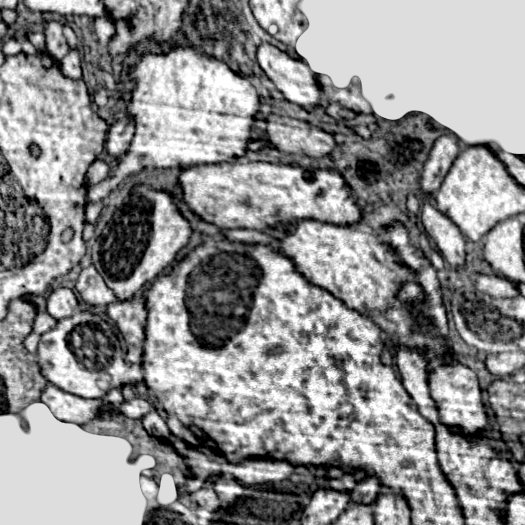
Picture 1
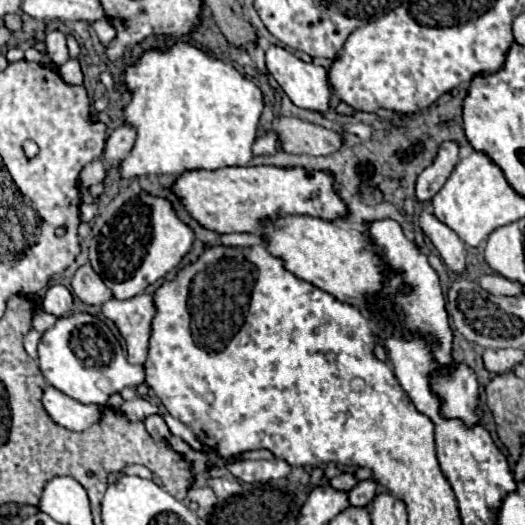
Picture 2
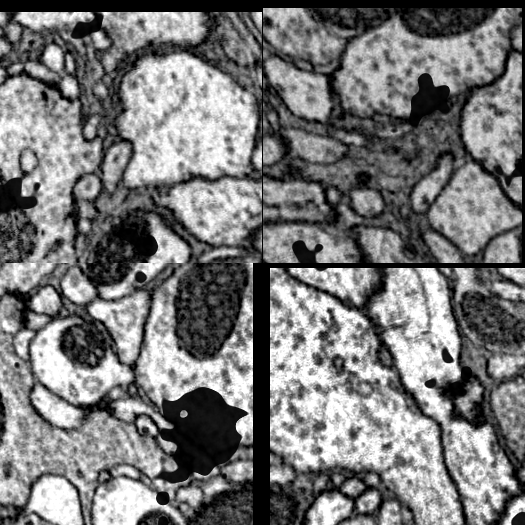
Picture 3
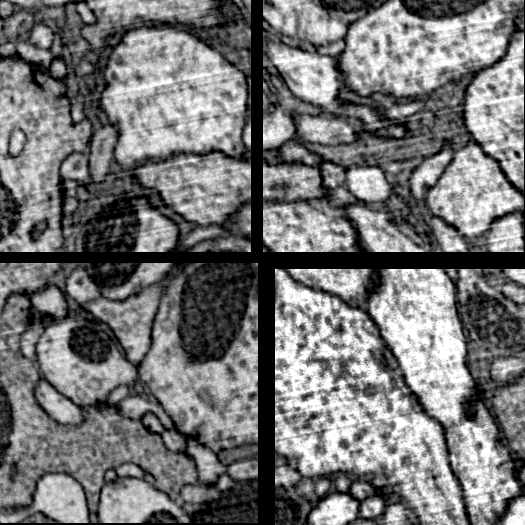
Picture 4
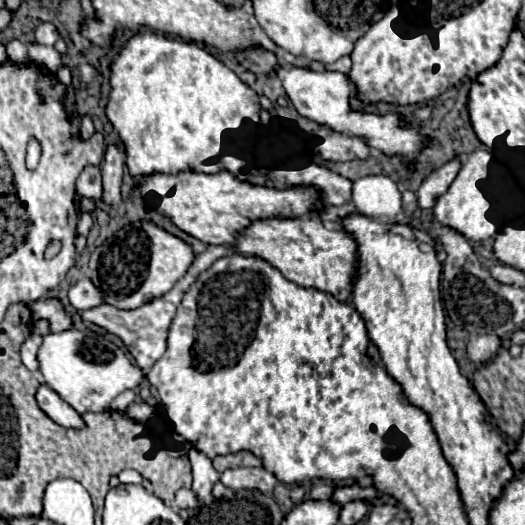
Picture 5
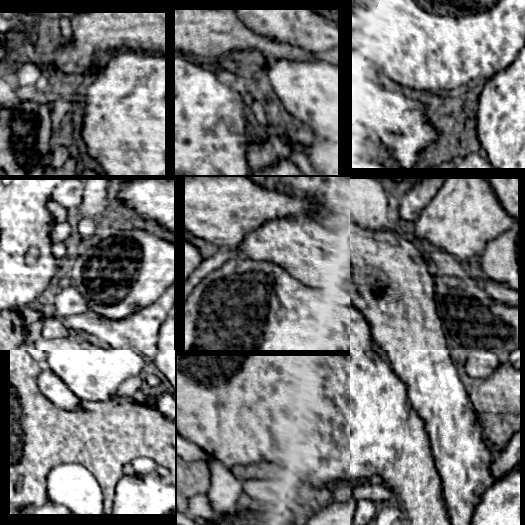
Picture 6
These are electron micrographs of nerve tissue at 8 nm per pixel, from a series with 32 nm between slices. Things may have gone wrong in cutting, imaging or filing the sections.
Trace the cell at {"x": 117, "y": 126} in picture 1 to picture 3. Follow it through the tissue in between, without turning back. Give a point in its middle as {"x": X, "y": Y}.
{"x": 117, "y": 158}

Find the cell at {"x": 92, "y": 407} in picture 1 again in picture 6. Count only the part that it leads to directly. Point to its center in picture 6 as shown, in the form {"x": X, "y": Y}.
{"x": 57, "y": 392}

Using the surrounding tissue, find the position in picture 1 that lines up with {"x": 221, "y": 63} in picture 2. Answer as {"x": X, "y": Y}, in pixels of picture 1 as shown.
{"x": 215, "y": 60}

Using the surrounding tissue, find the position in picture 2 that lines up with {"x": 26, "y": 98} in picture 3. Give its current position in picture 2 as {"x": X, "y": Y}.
{"x": 27, "y": 87}

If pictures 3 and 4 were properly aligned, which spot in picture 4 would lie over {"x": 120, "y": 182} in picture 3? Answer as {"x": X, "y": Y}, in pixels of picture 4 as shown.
{"x": 109, "y": 160}

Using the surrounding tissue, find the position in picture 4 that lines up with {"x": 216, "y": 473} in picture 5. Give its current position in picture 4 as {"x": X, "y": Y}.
{"x": 222, "y": 467}

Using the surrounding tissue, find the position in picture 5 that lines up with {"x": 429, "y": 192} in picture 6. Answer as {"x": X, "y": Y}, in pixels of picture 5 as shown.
{"x": 446, "y": 180}

